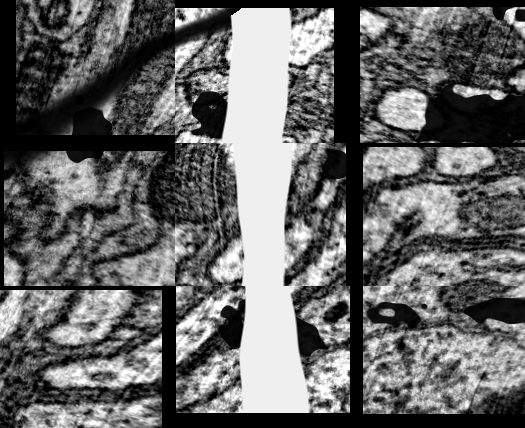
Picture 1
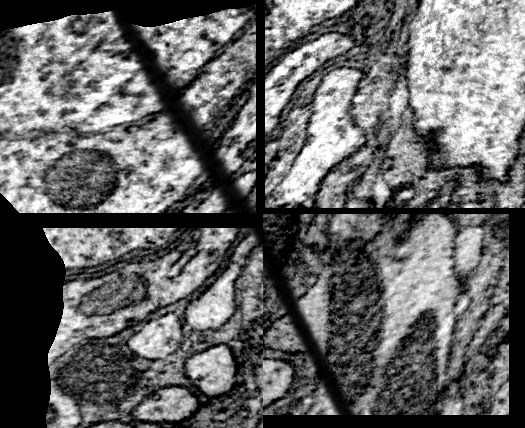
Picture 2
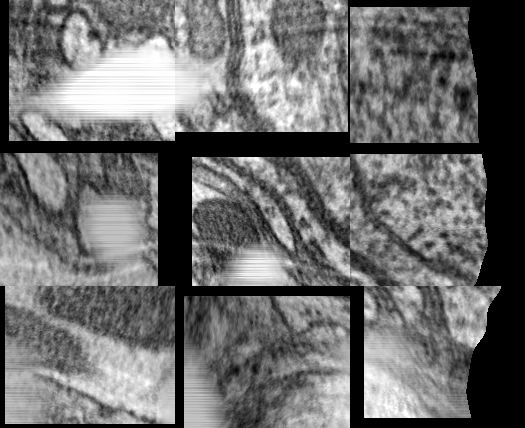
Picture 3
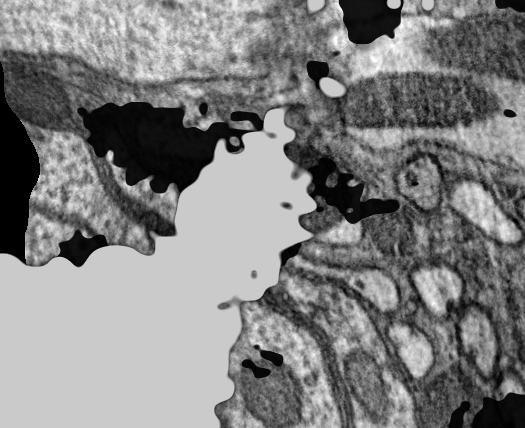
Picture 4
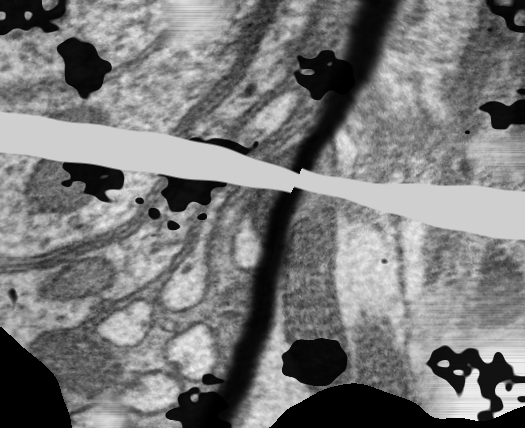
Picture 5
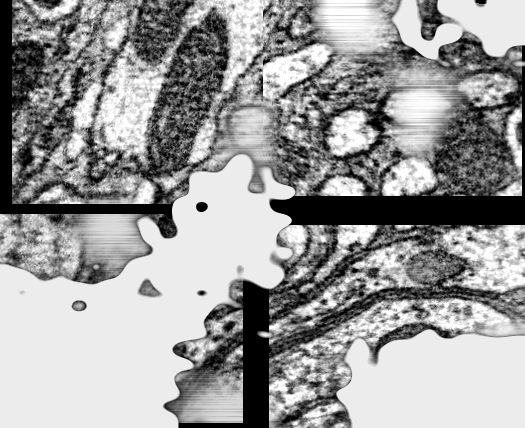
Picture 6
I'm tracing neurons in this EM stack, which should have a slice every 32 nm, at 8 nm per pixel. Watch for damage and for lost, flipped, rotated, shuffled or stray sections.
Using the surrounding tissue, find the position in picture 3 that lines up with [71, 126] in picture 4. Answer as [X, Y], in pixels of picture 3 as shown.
[456, 348]

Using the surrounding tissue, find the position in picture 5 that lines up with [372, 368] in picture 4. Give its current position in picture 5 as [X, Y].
[94, 286]

